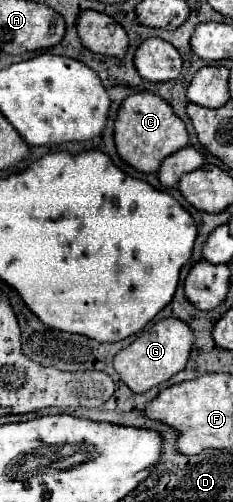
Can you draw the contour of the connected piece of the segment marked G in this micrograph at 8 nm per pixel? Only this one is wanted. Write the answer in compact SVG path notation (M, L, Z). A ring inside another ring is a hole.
M165 318L159 320L151 330L145 330L133 344L123 348L115 360L113 366L119 374L119 378L133 390L133 392L147 392L153 386L163 384L177 372L181 372L189 360L189 354L195 346L195 334L187 326L187 322L179 318Z

